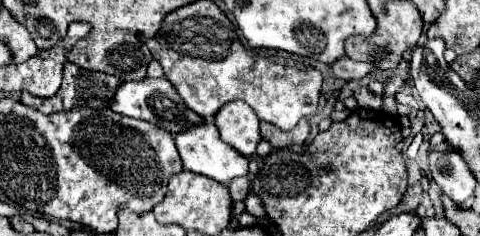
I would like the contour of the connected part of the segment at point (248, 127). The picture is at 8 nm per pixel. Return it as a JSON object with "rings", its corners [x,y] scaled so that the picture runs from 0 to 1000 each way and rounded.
{"rings":[[[502,424],[473,432],[448,483],[448,525],[456,542],[460,593],[485,619],[510,669],[531,653],[531,627],[544,593],[540,568],[540,500],[527,483],[527,458]]]}

